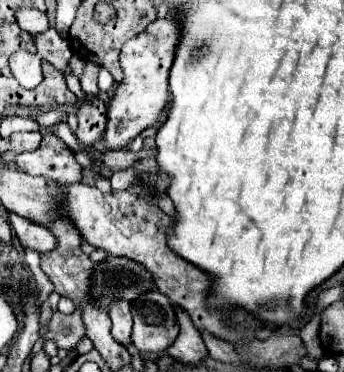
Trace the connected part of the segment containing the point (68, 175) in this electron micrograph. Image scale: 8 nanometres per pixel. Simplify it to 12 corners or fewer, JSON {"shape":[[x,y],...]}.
{"shape":[[44,135],[36,151],[18,155],[20,171],[62,185],[80,181],[72,149]]}

